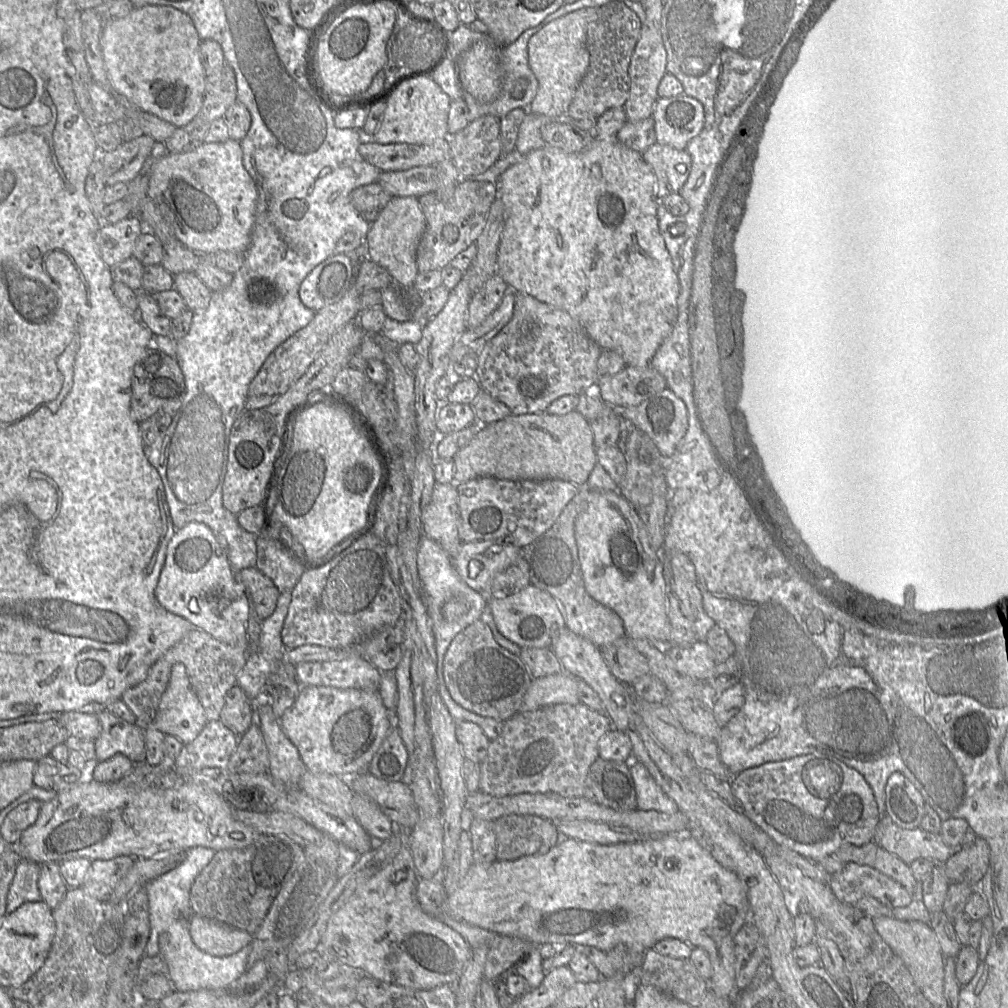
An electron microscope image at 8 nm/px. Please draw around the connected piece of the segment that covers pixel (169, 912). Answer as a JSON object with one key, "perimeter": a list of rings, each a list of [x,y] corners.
{"perimeter":[[[198,846],[186,851],[185,859],[174,869],[155,878],[145,885],[149,901],[150,936],[145,948],[145,956],[153,957],[160,954],[159,937],[162,933],[170,935],[169,944],[163,953],[168,965],[167,976],[174,990],[180,992],[208,989],[222,992],[231,988],[246,969],[251,946],[225,957],[212,956],[200,950],[190,935],[190,889],[198,874],[212,860],[216,851]]]}

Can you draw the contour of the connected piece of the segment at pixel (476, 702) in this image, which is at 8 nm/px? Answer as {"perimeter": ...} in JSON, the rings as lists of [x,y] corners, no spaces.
{"perimeter":[[[480,619],[460,631],[450,642],[443,659],[443,677],[451,698],[461,707],[501,722],[520,711],[533,677],[520,658],[501,647]]]}

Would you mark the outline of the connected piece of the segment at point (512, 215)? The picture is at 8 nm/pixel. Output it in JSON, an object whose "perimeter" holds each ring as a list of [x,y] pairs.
{"perimeter":[[[617,137],[595,138],[589,148],[578,153],[565,152],[546,144],[520,157],[515,164],[505,170],[496,182],[496,189],[497,198],[501,200],[504,207],[504,228],[498,248],[496,274],[499,274],[508,286],[512,286],[518,292],[528,294],[569,313],[601,349],[619,353],[626,365],[637,367],[651,365],[656,351],[676,324],[680,285],[671,256],[659,230],[657,180],[652,168],[644,160],[643,154],[625,146]]]}

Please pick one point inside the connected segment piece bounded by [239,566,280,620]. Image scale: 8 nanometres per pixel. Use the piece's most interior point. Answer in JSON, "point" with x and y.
{"point":[263,594]}

